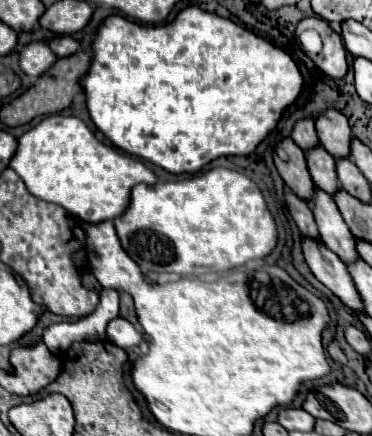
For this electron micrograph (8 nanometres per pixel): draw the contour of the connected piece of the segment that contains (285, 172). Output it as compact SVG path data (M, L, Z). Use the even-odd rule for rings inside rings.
M291 138L283 140L277 150L275 150L275 166L281 174L281 178L285 180L285 184L305 202L311 202L311 198L315 196L315 182L309 174L309 168L307 168L307 160L305 160L305 154L301 152L301 148L297 144L293 144ZM279 152L285 152L287 154L287 160L281 160L279 158Z

